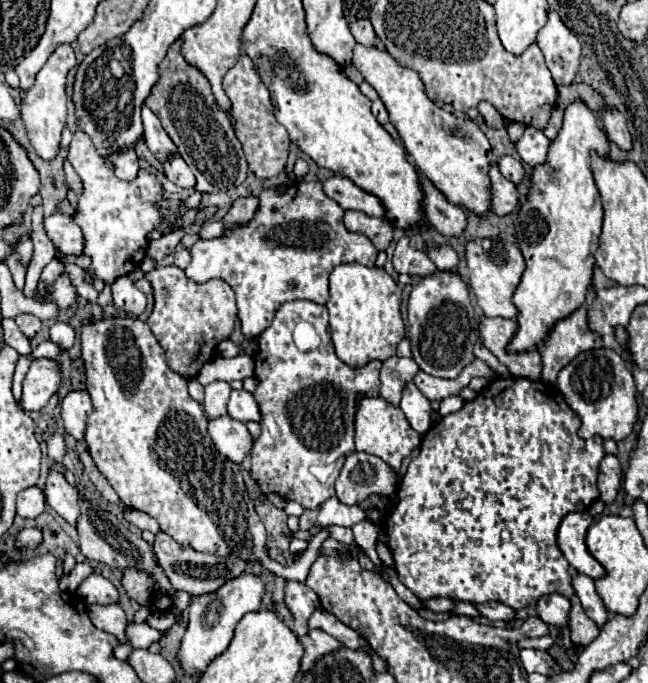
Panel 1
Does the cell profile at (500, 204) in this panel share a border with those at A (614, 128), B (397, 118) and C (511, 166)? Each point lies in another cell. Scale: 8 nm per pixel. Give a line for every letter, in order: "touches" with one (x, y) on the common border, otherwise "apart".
A: apart
B: touches (490, 186)
C: touches (503, 174)

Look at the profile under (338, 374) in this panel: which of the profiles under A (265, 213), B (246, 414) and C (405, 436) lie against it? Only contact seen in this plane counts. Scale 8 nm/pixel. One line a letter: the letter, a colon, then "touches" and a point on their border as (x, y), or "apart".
A: touches (284, 303)
B: touches (258, 406)
C: touches (355, 416)

